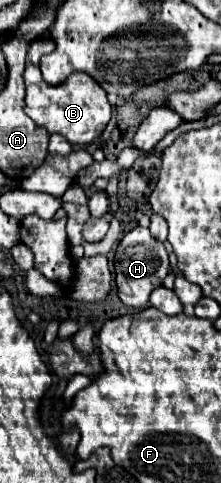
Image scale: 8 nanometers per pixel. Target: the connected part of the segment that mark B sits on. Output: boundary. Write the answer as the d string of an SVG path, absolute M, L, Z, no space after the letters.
M40 38L38 42L32 42L26 56L26 70L24 70L24 84L26 84L26 114L34 120L36 126L46 128L48 134L60 134L64 136L72 146L88 146L92 144L106 128L110 120L110 104L106 98L106 92L98 86L96 80L92 80L88 74L74 72L68 76L66 82L60 86L50 86L40 76L40 56L50 54L54 46L46 42L46 38Z

